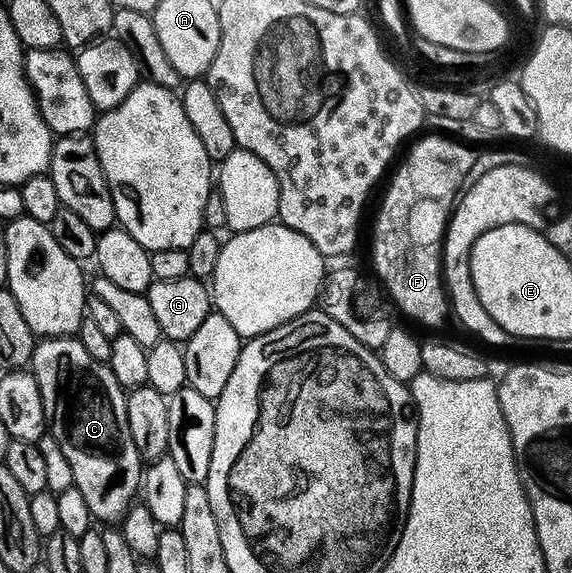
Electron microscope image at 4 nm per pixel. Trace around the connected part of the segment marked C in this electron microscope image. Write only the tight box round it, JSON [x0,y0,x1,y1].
[29,336,145,526]

